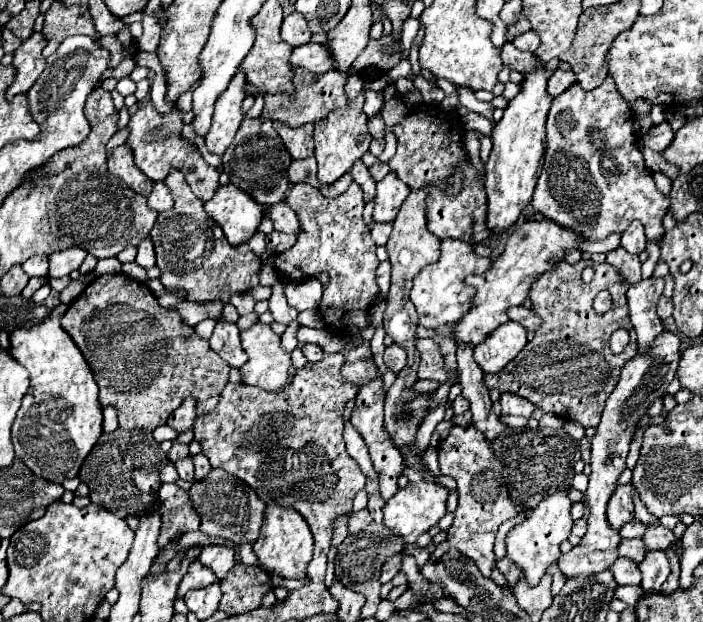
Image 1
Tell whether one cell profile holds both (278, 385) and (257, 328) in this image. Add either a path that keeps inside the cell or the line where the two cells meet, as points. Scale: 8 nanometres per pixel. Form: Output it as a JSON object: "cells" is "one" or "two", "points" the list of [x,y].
{"cells":"one","points":[[272,379],[254,341]]}

